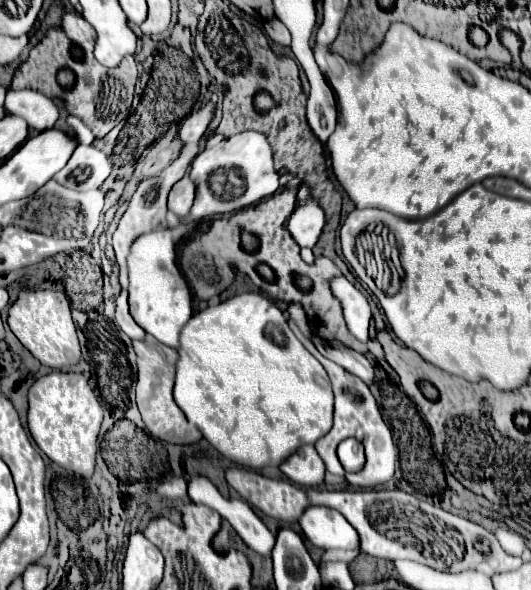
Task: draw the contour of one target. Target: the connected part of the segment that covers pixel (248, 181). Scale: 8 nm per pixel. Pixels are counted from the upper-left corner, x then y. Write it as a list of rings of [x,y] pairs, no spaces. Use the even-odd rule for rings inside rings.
[[[252,130],[220,140],[216,146],[202,150],[192,162],[190,178],[196,184],[196,200],[192,206],[192,218],[196,220],[252,206],[278,190],[278,174],[272,162],[272,148],[264,134]],[[208,156],[214,156],[214,160],[218,160],[216,168],[220,170],[208,172]]]

